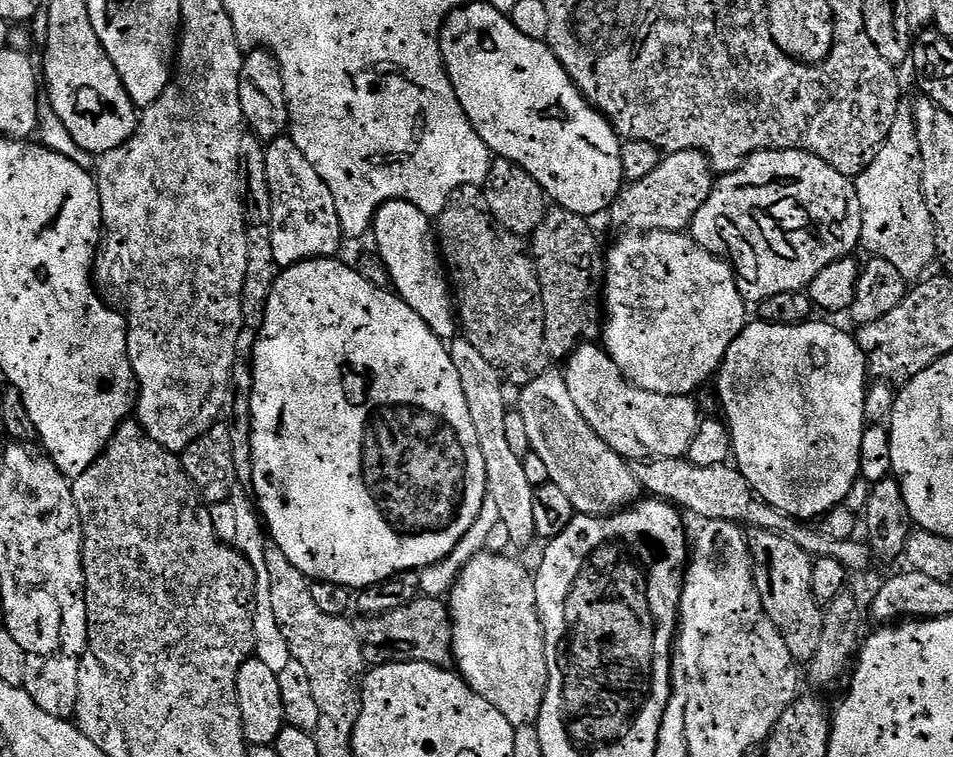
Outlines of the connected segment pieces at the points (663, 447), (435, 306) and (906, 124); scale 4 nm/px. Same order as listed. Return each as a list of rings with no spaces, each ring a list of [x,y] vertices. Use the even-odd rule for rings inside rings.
[[[596,342],[581,344],[568,357],[562,371],[578,414],[619,456],[629,462],[687,457],[702,419],[692,396],[654,394],[634,386]]]
[[[391,200],[376,209],[374,221],[375,251],[386,262],[390,270],[392,288],[402,297],[406,306],[430,326],[439,340],[451,342],[458,336],[458,313],[454,307],[454,296],[446,275],[446,265],[438,247],[438,236],[433,221],[418,206],[405,200]]]
[[[901,114],[897,116],[892,123],[890,134],[887,135],[887,140],[882,146],[882,150],[878,152],[878,157],[870,164],[870,166],[863,171],[858,177],[855,177],[854,183],[856,186],[856,193],[858,194],[858,202],[862,211],[862,234],[860,235],[860,245],[863,251],[868,251],[869,255],[882,257],[884,260],[891,262],[897,267],[898,272],[902,274],[905,280],[909,282],[917,281],[923,277],[922,273],[933,260],[937,257],[936,251],[936,227],[934,226],[933,215],[930,214],[929,207],[926,206],[925,194],[922,188],[922,166],[924,163],[921,158],[921,148],[918,144],[919,129],[916,127],[916,122],[913,117]]]

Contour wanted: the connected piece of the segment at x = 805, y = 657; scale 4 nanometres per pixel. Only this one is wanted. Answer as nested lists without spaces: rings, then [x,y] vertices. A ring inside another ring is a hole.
[[[756,530],[748,536],[748,549],[752,555],[752,573],[756,579],[756,589],[762,598],[762,606],[774,622],[778,634],[782,634],[782,642],[786,642],[786,650],[797,662],[809,662],[818,652],[818,646],[821,644],[822,624],[824,608],[814,594],[812,585],[812,565],[813,557],[806,554],[806,550],[798,550],[794,542],[786,542],[786,538],[778,538],[778,534]]]

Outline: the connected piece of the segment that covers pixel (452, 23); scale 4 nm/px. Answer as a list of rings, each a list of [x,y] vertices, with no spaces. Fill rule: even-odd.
[[[470,2],[465,8],[454,10],[445,20],[444,29],[440,32],[440,53],[444,59],[445,73],[458,94],[458,100],[462,102],[462,110],[466,114],[466,118],[470,118],[478,138],[482,138],[482,142],[486,142],[486,146],[491,150],[493,157],[509,159],[510,162],[514,162],[528,171],[544,188],[549,201],[555,202],[559,207],[570,210],[574,214],[585,218],[593,218],[592,216],[598,215],[599,212],[607,213],[611,209],[612,204],[626,184],[622,174],[622,154],[620,153],[622,141],[620,135],[612,128],[612,123],[608,121],[608,117],[603,116],[596,105],[591,104],[580,93],[580,87],[573,82],[570,74],[562,66],[562,62],[558,62],[558,58],[552,53],[552,49],[548,47],[545,41],[526,38],[526,34],[522,34],[522,30],[518,30],[518,26],[514,26],[511,19],[499,8],[490,6],[486,2],[480,2],[480,4]]]

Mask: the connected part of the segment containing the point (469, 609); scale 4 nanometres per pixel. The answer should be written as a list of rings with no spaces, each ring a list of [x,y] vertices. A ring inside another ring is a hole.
[[[487,550],[479,552],[462,570],[451,591],[448,592],[446,596],[446,603],[452,618],[452,654],[459,675],[464,677],[464,681],[466,681],[477,694],[482,698],[486,698],[486,702],[490,702],[490,706],[494,706],[494,710],[502,713],[503,717],[506,718],[513,727],[517,728],[519,726],[533,725],[540,716],[541,704],[544,701],[545,690],[548,688],[549,664],[546,662],[544,627],[540,624],[540,611],[536,605],[536,581],[531,571],[527,572],[518,561],[511,560],[510,557],[511,555],[508,554],[500,555]]]

